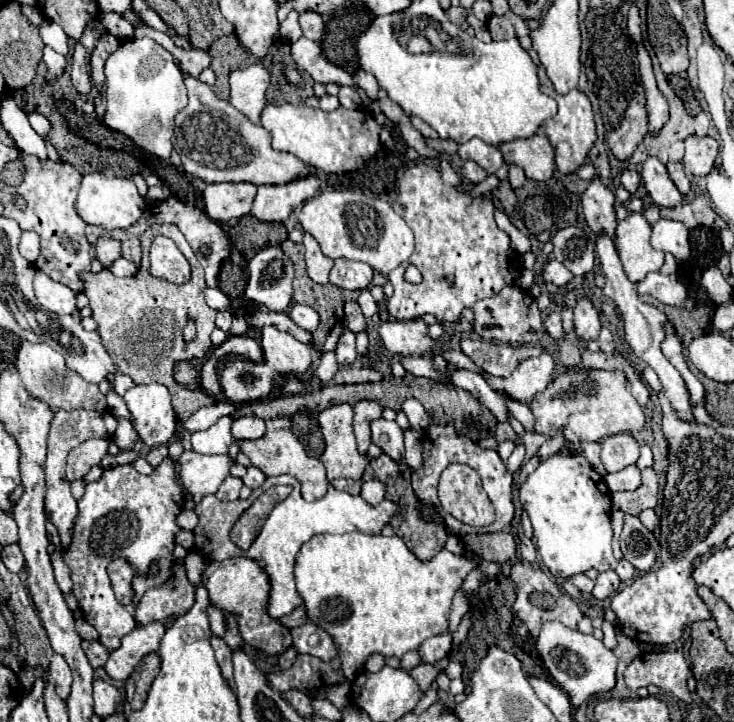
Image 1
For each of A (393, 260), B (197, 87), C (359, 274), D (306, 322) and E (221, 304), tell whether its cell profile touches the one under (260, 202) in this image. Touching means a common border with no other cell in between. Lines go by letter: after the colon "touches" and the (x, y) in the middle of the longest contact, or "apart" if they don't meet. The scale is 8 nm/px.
A: touches (309, 198)
B: touches (286, 182)
C: apart
D: apart
E: apart

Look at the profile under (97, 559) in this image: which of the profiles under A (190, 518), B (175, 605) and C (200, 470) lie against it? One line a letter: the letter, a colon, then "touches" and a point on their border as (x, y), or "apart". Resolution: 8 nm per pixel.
A: touches (177, 521)
B: touches (152, 588)
C: touches (178, 478)

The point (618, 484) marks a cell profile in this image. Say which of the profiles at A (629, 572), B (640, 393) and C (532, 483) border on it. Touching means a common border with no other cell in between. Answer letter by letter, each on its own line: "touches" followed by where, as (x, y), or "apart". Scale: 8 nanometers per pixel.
A: apart
B: apart
C: touches (606, 485)

